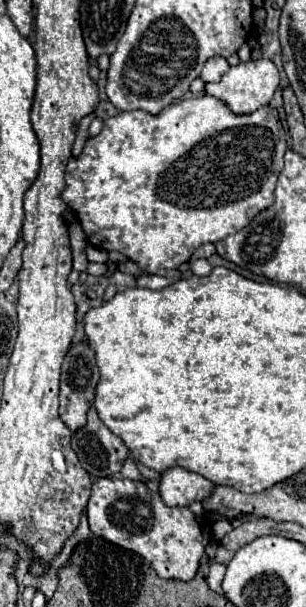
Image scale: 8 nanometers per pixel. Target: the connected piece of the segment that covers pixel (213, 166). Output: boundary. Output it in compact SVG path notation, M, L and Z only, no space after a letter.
M196 95L196 97L188 97L188 99L182 99L182 101L176 101L168 107L164 107L158 115L152 115L152 113L146 113L146 111L118 113L118 115L110 117L108 121L104 121L102 131L94 139L86 141L84 151L78 159L70 159L70 163L66 167L66 189L62 193L62 199L66 201L66 205L72 211L78 213L78 219L84 227L88 243L92 243L94 247L104 249L104 251L124 253L128 259L132 259L146 273L180 278L182 273L178 267L192 257L194 249L198 249L204 243L216 243L216 241L220 241L220 239L224 239L232 233L238 233L262 209L266 209L268 205L274 203L274 187L276 187L278 175L284 167L286 143L288 141L286 141L286 133L284 133L284 127L280 123L278 111L270 105L264 105L254 113L236 115L236 113L230 111L230 107L222 99L216 99L216 97L210 97L210 95Z

